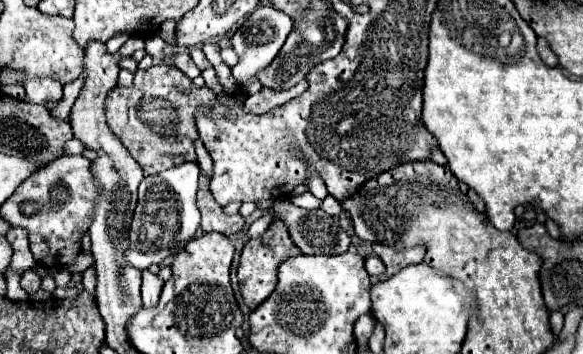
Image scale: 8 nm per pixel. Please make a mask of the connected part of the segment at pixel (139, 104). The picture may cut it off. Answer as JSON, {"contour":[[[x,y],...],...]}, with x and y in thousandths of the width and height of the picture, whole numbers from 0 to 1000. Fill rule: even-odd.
{"contour":[[[271,181],[254,198],[233,198],[226,243],[192,249],[182,271],[178,311],[189,367],[237,452],[247,497],[257,497],[322,458],[326,446],[336,452],[333,395],[340,390],[340,367],[333,316],[346,294],[364,294],[367,277],[370,266],[360,249],[336,249],[302,186]]]}

